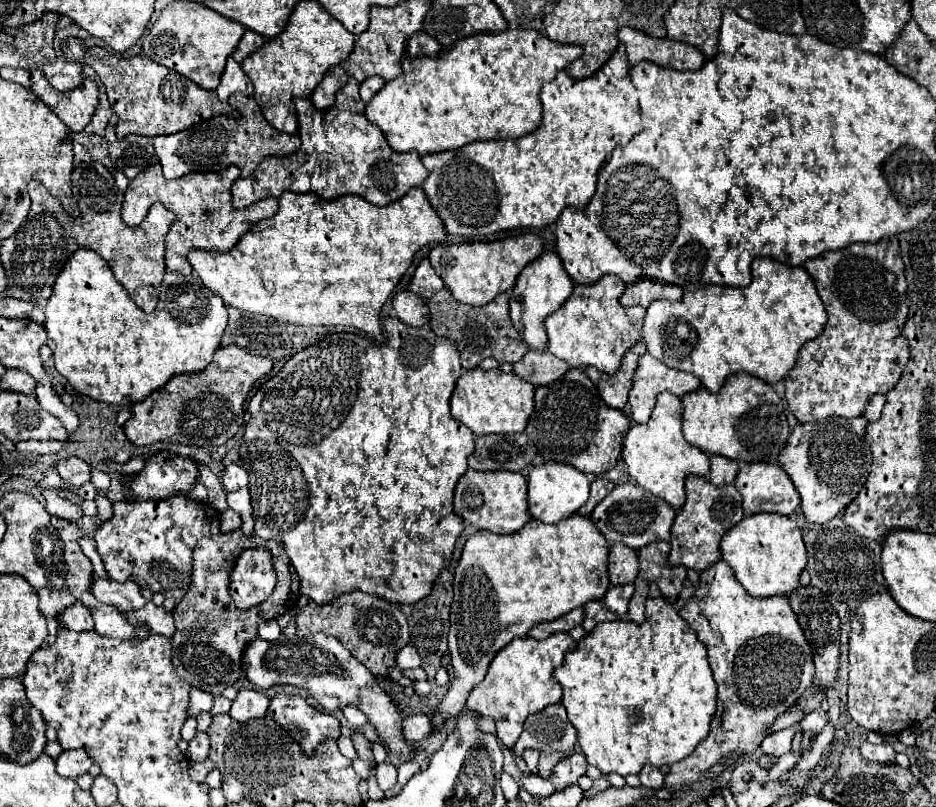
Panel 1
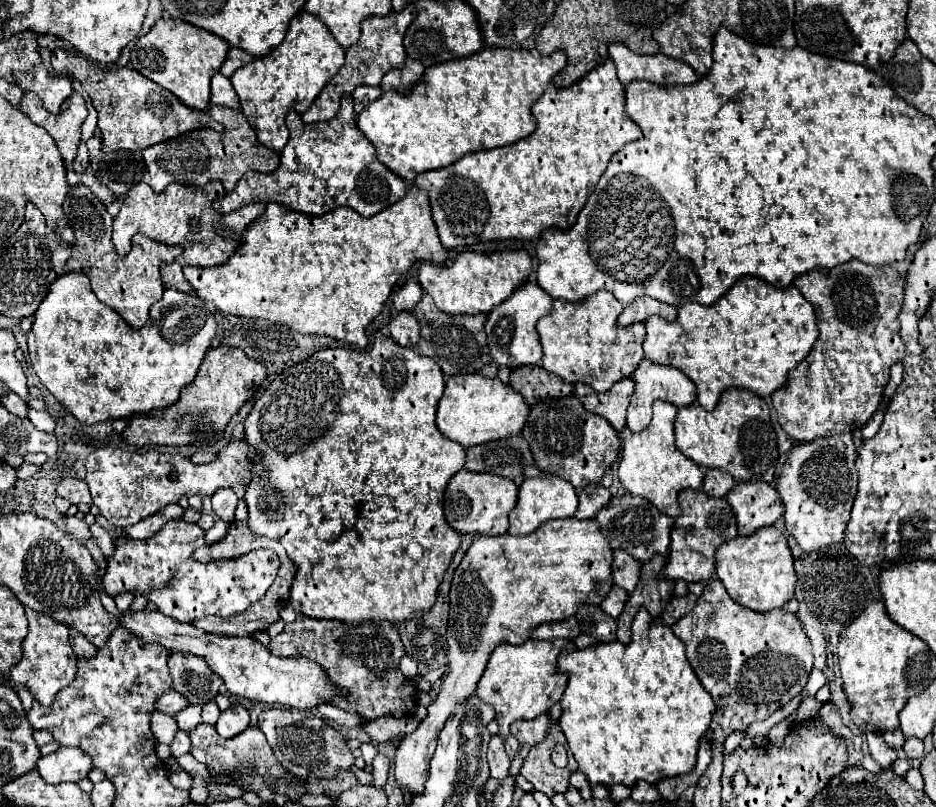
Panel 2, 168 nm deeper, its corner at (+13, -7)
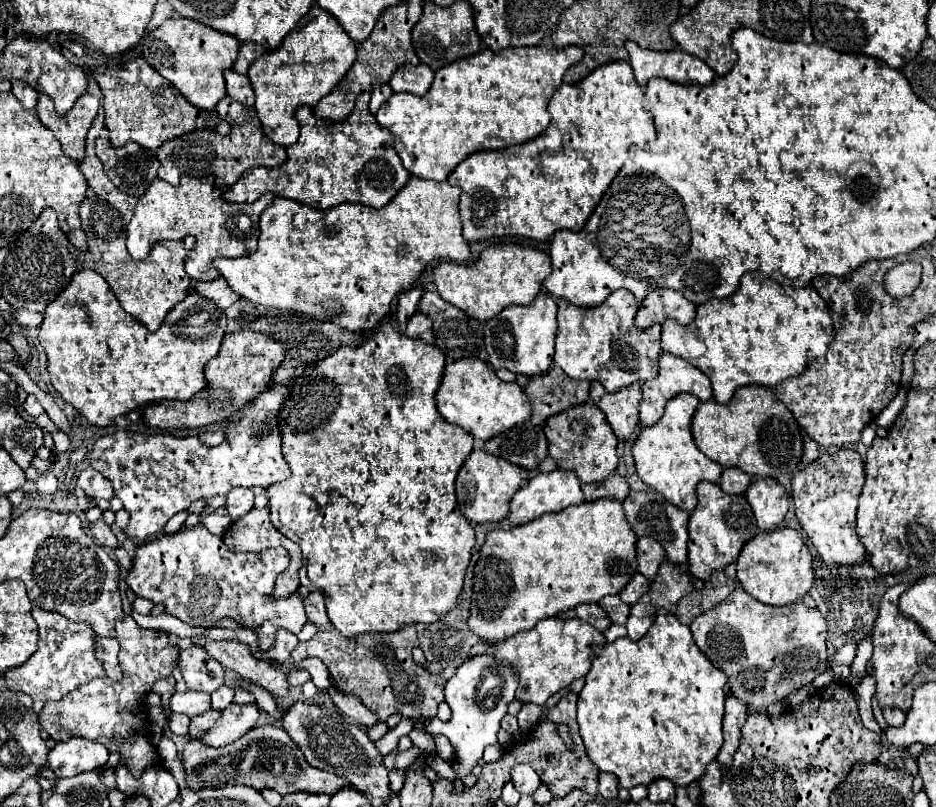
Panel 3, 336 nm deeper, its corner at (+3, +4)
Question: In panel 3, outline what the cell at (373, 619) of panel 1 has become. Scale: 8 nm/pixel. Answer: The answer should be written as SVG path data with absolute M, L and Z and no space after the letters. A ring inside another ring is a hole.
M320 592L308 594L304 609L308 622L312 622L318 632L308 642L298 642L298 646L292 650L292 666L300 664L308 656L318 656L328 666L332 686L344 694L356 696L366 708L378 714L380 722L386 722L394 712L400 712L410 720L430 720L436 716L436 708L444 700L444 682L456 670L446 668L440 674L430 674L426 668L412 662L412 650L418 646L416 628L412 624L406 624L396 632L368 632L356 638L344 638L328 622L324 596Z

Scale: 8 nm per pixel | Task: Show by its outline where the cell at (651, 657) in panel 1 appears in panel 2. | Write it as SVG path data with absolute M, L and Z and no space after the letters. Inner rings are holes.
M640 609L632 621L630 645L612 641L588 649L576 649L572 653L562 651L558 657L558 669L568 673L568 685L560 701L560 727L580 771L590 783L604 787L620 783L632 787L644 779L656 785L660 779L694 771L698 743L710 727L716 705L692 671L682 641L660 621L660 617L654 619L646 609Z

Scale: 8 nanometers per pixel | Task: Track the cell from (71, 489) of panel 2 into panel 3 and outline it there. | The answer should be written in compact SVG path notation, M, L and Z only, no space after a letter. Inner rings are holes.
M86 468L84 472L78 474L76 486L82 488L88 498L106 498L106 500L110 500L114 496L112 484L100 472L96 472L92 468Z

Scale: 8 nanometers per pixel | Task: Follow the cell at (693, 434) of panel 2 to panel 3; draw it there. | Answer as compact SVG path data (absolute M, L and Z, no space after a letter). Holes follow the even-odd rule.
M750 384L736 390L732 400L728 404L718 404L714 400L700 402L696 408L696 414L692 418L692 436L696 446L710 458L716 460L722 466L736 466L750 476L772 476L778 478L780 474L794 472L800 456L802 456L802 436L800 426L792 418L792 412L774 396L772 388Z

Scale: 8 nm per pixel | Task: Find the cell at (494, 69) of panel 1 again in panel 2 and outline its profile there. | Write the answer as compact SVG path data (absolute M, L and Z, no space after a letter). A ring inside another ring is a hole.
M484 47L474 55L456 61L446 61L426 69L424 79L418 85L414 85L408 95L384 91L382 97L376 99L376 103L368 105L368 109L364 109L358 115L358 127L362 135L376 147L378 161L382 161L398 177L406 179L406 183L414 183L416 175L448 167L466 153L506 147L534 133L536 121L530 107L542 97L552 77L560 73L564 67L566 53L562 51L556 51L548 57L534 57L526 49L516 51Z

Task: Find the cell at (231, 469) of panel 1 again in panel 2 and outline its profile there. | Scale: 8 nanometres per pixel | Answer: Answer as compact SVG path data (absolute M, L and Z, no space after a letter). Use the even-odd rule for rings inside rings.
M220 489L218 493L212 495L212 509L214 515L226 523L234 521L234 511L238 505L238 497L234 493L234 489Z

